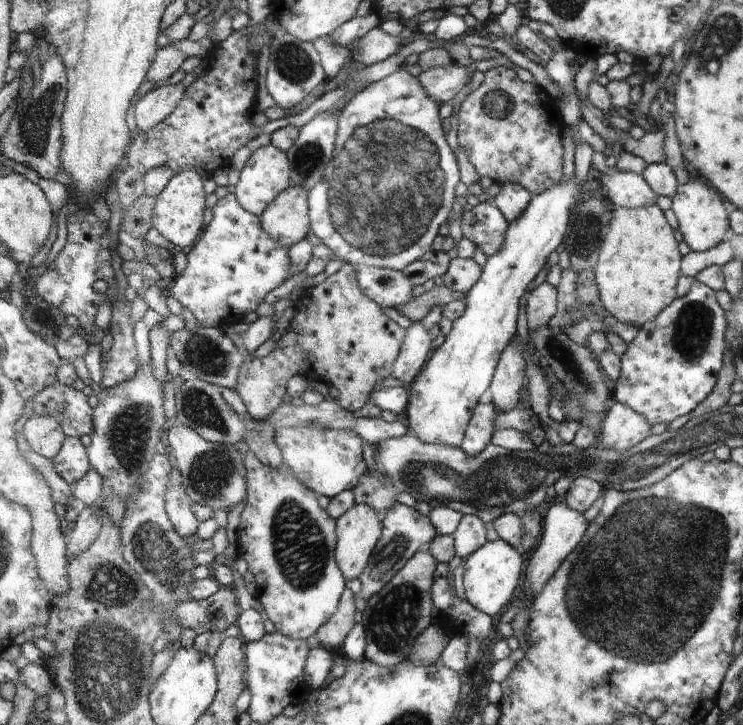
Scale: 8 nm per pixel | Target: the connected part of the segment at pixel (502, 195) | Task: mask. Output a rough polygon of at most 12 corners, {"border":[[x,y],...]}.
{"border":[[501,184],[493,204],[511,224],[529,206],[521,184]]}

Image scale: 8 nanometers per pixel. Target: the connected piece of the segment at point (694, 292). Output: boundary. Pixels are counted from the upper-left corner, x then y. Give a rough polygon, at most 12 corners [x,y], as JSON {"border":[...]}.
{"border":[[693,278],[619,356],[611,400],[669,424],[713,392],[727,316]]}

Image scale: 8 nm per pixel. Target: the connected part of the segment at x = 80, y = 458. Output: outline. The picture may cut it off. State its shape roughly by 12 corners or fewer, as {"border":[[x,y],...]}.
{"border":[[67,438],[55,470],[71,486],[91,470],[89,448]]}

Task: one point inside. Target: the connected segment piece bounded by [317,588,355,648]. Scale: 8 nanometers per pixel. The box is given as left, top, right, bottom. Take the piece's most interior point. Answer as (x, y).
(332, 634)

